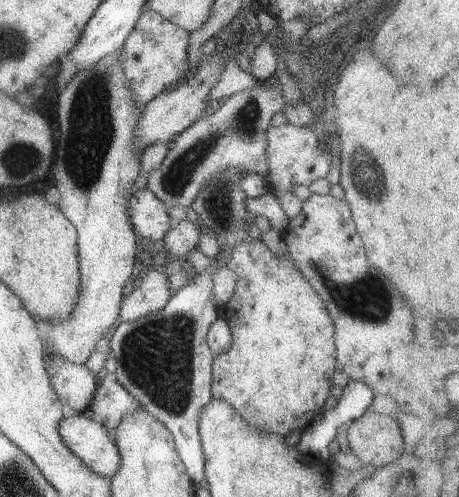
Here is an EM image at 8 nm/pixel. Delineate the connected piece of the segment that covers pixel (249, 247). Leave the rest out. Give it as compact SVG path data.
M251 238L235 243L225 267L236 274L232 295L225 302L232 341L224 353L212 358L212 398L228 402L251 427L287 438L288 434L303 430L323 410L323 402L330 396L331 376L336 370L332 320L289 254L275 256L262 241Z

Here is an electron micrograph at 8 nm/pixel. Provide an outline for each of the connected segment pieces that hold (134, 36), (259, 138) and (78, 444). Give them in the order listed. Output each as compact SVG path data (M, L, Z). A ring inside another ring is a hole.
M143 10L139 20L129 32L121 48L121 66L126 76L126 87L132 92L132 99L138 107L145 106L154 96L165 89L177 86L189 74L190 66L186 61L189 33L158 12Z
M273 72L264 81L257 81L253 88L234 92L226 99L213 114L197 119L185 130L182 130L170 142L163 160L147 173L145 187L147 187L163 204L169 208L172 205L190 206L193 197L202 187L204 176L210 177L223 167L231 167L244 175L255 173L265 175L266 180L266 140L265 131L270 127L271 116L284 107L281 97L281 87Z
M87 413L62 418L57 425L63 444L93 472L111 479L120 456L106 428Z

